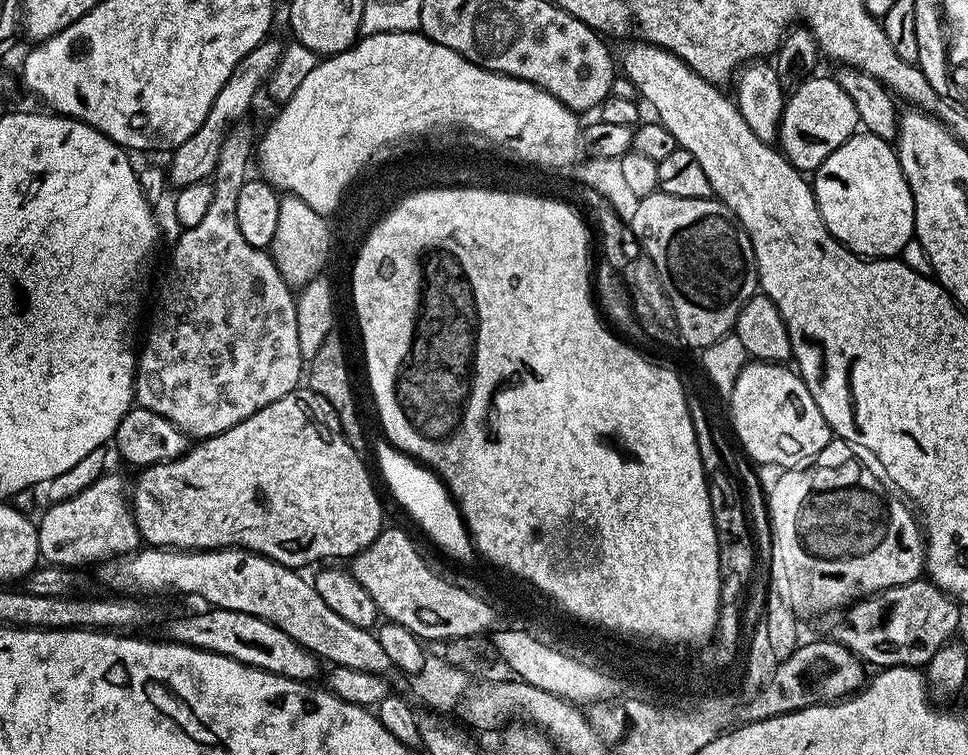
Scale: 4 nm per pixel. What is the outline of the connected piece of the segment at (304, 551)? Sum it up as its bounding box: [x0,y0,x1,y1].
[130,386,385,570]

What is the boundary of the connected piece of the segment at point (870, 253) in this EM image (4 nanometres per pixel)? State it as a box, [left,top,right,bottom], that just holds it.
[810,131,916,258]

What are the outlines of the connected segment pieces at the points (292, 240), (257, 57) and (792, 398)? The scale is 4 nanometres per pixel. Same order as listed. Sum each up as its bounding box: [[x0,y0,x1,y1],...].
[[270,195,332,290],[166,38,285,186],[730,360,834,470]]

